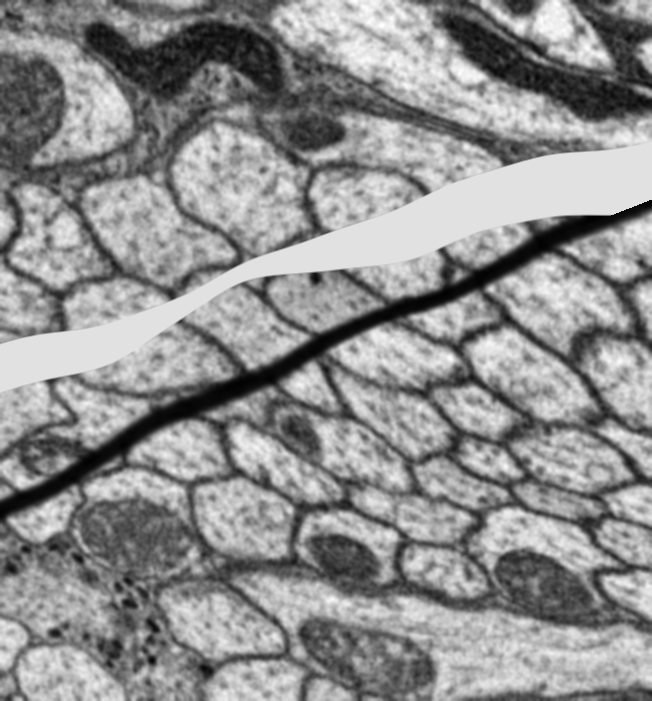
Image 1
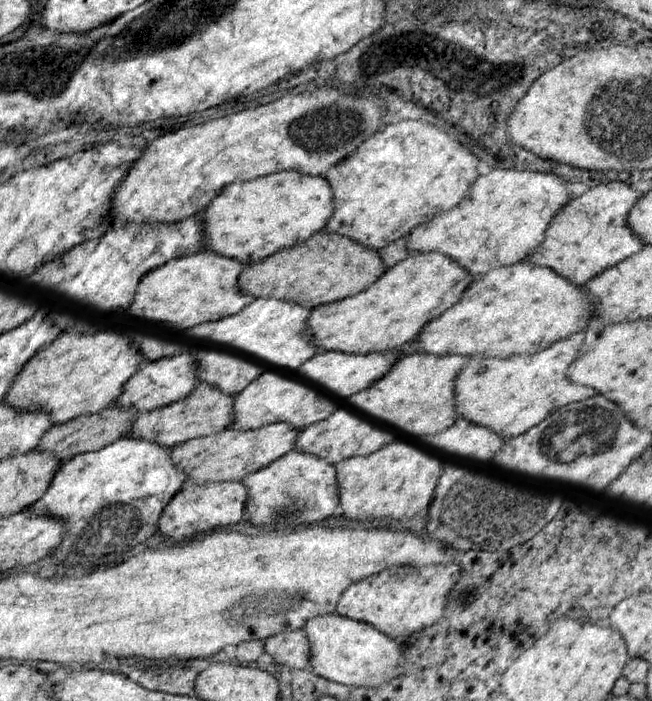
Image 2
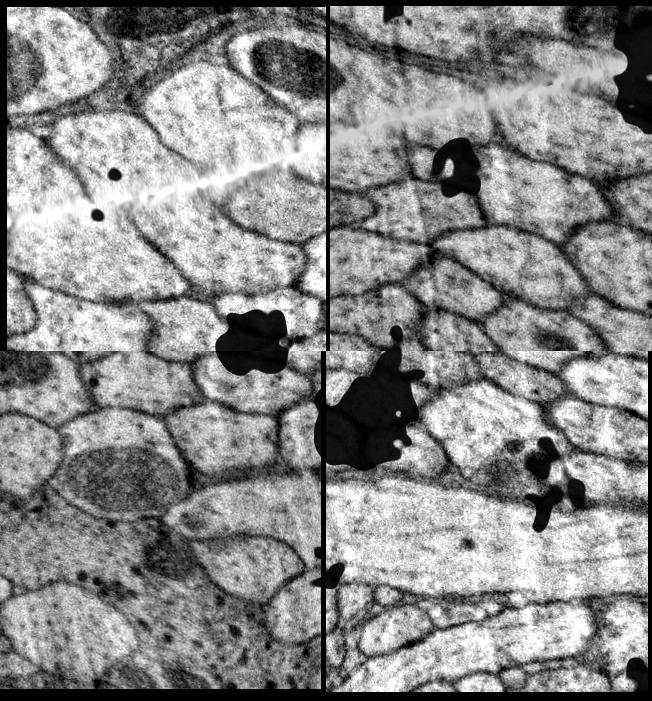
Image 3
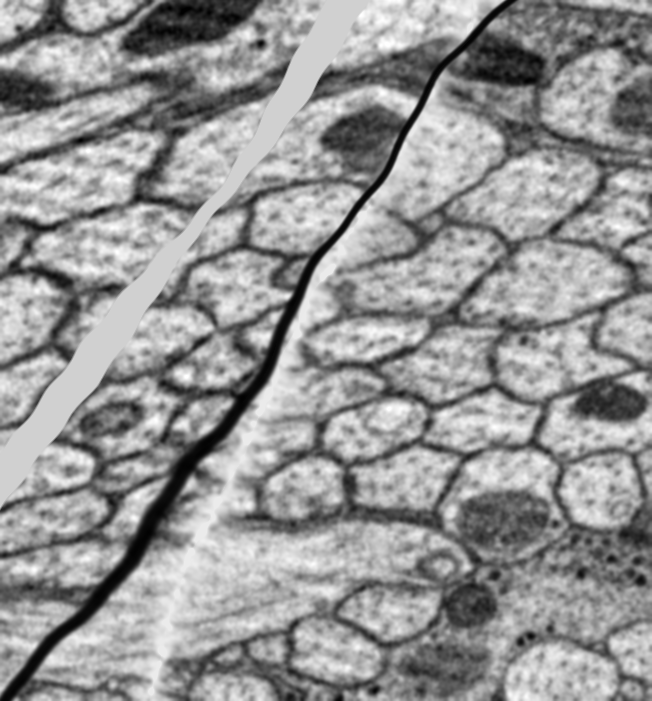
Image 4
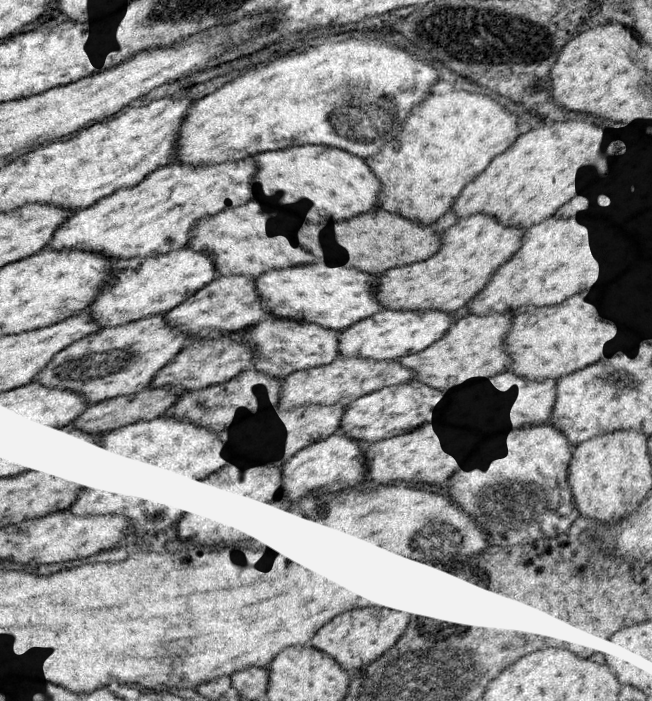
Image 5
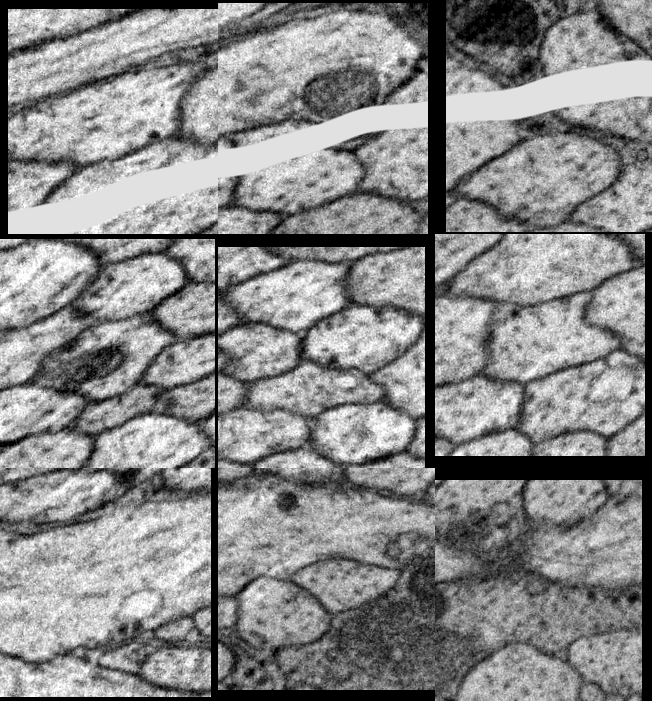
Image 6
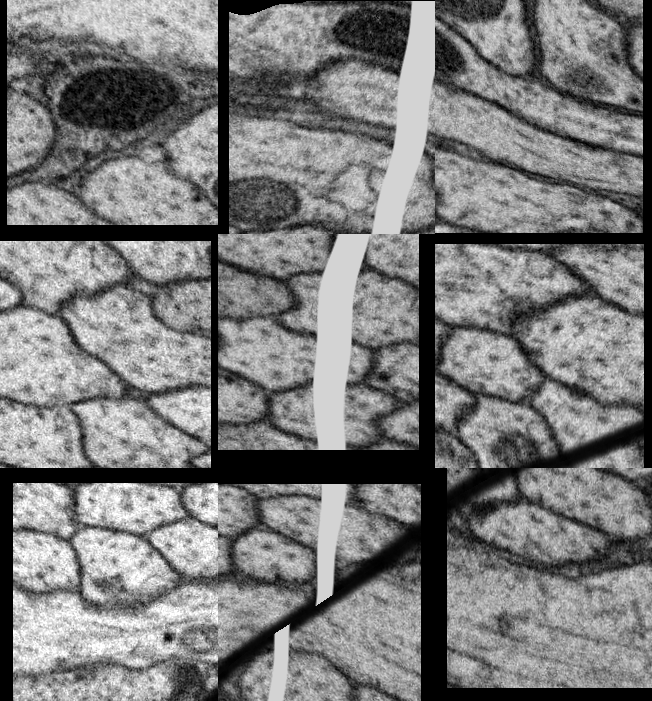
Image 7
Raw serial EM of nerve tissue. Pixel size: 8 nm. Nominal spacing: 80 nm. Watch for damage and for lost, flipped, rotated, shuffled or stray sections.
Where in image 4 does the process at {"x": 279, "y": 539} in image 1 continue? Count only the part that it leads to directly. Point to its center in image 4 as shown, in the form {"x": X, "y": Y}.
{"x": 409, "y": 482}

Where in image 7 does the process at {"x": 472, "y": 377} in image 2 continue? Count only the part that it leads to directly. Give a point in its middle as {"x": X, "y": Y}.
{"x": 47, "y": 442}

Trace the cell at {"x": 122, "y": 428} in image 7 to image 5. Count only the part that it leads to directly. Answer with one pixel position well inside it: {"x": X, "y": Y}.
{"x": 471, "y": 350}

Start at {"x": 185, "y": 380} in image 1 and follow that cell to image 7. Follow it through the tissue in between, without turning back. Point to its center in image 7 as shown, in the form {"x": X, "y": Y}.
{"x": 22, "y": 355}

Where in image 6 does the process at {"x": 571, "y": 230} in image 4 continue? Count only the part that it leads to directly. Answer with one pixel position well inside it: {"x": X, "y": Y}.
{"x": 639, "y": 199}

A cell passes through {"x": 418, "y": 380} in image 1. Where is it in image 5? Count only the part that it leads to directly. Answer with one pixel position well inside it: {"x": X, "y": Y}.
{"x": 331, "y": 296}

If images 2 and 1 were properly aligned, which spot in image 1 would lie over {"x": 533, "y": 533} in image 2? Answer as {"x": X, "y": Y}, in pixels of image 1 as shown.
{"x": 98, "y": 561}

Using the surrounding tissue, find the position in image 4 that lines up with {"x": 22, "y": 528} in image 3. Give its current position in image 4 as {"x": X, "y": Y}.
{"x": 593, "y": 575}

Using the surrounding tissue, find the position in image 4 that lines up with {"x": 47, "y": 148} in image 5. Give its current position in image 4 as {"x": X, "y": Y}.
{"x": 44, "y": 158}

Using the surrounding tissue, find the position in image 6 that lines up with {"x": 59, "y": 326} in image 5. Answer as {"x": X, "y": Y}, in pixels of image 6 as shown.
{"x": 34, "y": 327}

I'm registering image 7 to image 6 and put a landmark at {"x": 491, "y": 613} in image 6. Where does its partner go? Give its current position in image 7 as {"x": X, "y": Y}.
{"x": 119, "y": 693}

